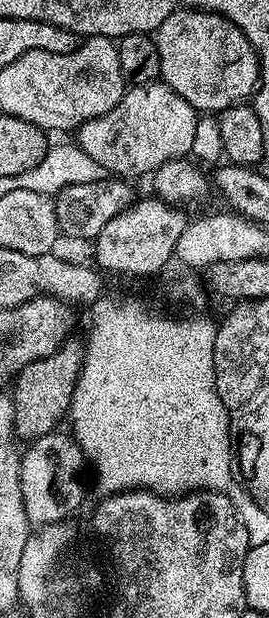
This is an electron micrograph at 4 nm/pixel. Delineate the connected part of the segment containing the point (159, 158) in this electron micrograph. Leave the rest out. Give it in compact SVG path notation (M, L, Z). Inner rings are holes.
M164 81L138 83L130 86L125 96L105 115L92 119L76 128L75 142L88 153L93 161L99 161L103 169L113 177L130 177L129 175L152 176L154 171L172 159L184 159L190 154L194 140L195 127L199 112L190 103L183 101L175 89L171 89Z

